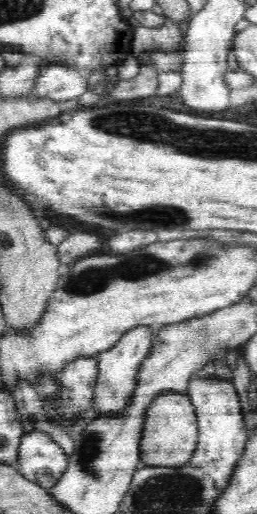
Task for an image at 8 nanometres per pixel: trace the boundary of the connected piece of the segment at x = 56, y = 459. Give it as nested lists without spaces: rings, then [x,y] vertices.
[[[43,431],[24,433],[18,448],[18,471],[31,482],[51,488],[69,466],[61,446]]]

